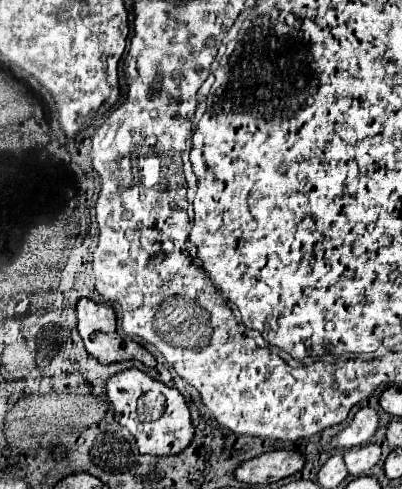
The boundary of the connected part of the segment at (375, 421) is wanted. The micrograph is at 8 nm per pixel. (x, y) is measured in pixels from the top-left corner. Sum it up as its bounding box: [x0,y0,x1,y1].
[332,407,380,449]

